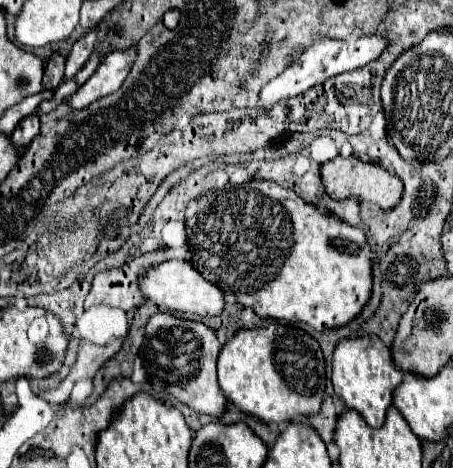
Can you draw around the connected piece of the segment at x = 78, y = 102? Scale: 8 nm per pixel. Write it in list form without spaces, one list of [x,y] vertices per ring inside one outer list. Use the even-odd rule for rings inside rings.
[[[137,47],[115,49],[115,51],[107,53],[103,63],[99,65],[99,69],[91,75],[91,79],[87,79],[87,83],[77,93],[71,95],[69,105],[73,109],[83,109],[87,105],[91,105],[93,101],[117,91],[123,85],[125,77],[129,75],[135,55],[137,55]]]

